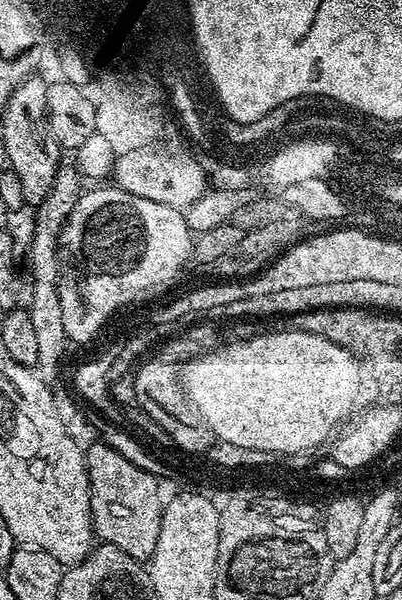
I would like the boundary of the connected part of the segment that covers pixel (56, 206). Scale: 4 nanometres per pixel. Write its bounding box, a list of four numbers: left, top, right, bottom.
[27,166,83,319]

